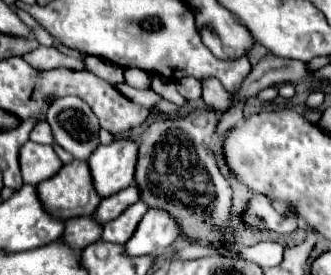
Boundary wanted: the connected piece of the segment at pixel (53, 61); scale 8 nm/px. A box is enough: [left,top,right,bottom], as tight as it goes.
[23,47,85,71]

